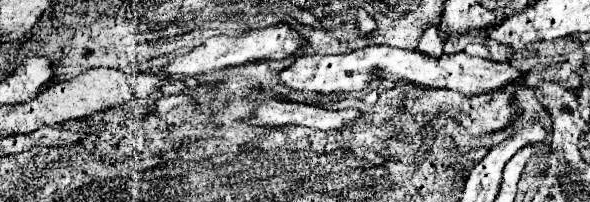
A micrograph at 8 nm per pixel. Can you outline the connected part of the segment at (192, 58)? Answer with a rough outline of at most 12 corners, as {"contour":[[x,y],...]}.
{"contour":[[288,24],[216,36],[168,74],[192,76],[250,60],[288,60],[302,40]]}

